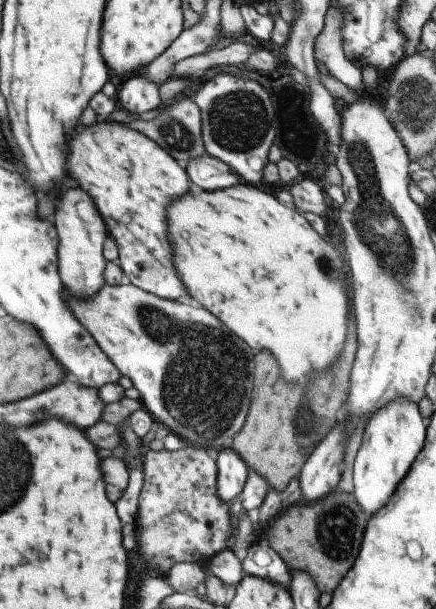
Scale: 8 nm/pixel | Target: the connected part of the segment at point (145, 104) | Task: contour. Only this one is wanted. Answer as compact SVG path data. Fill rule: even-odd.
M133 75L117 82L116 86L119 105L134 117L161 106L157 93L159 85L153 81L147 81L145 75Z

